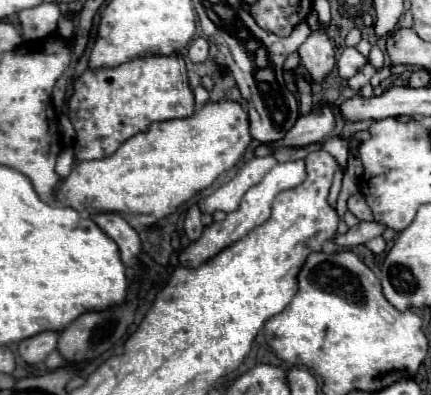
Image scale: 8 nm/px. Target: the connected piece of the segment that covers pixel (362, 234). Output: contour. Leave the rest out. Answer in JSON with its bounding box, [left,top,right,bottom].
[334,222,386,248]

